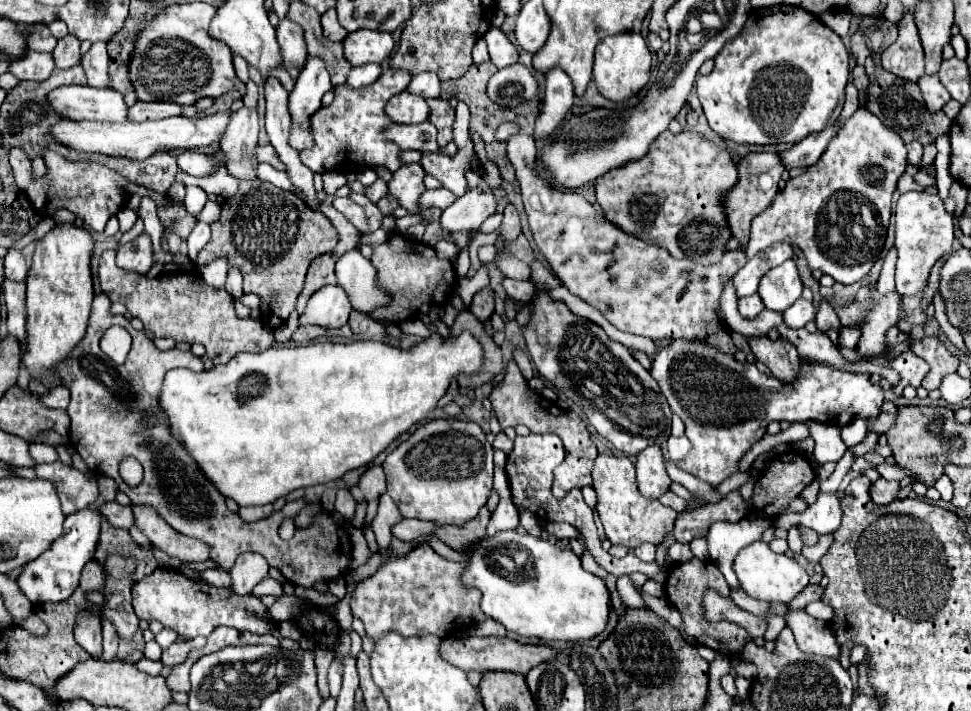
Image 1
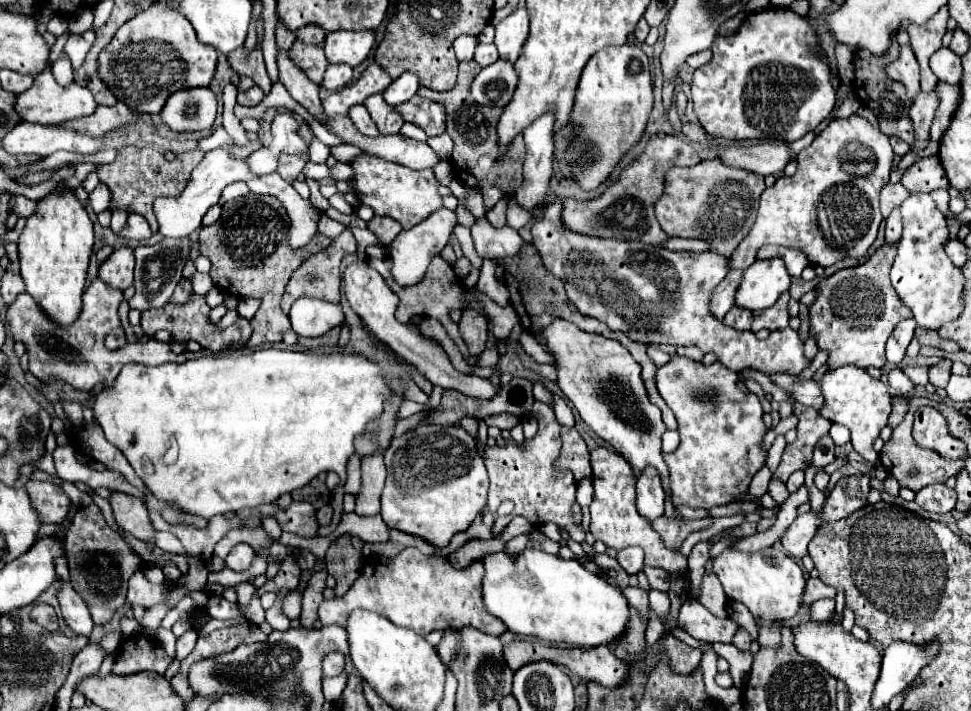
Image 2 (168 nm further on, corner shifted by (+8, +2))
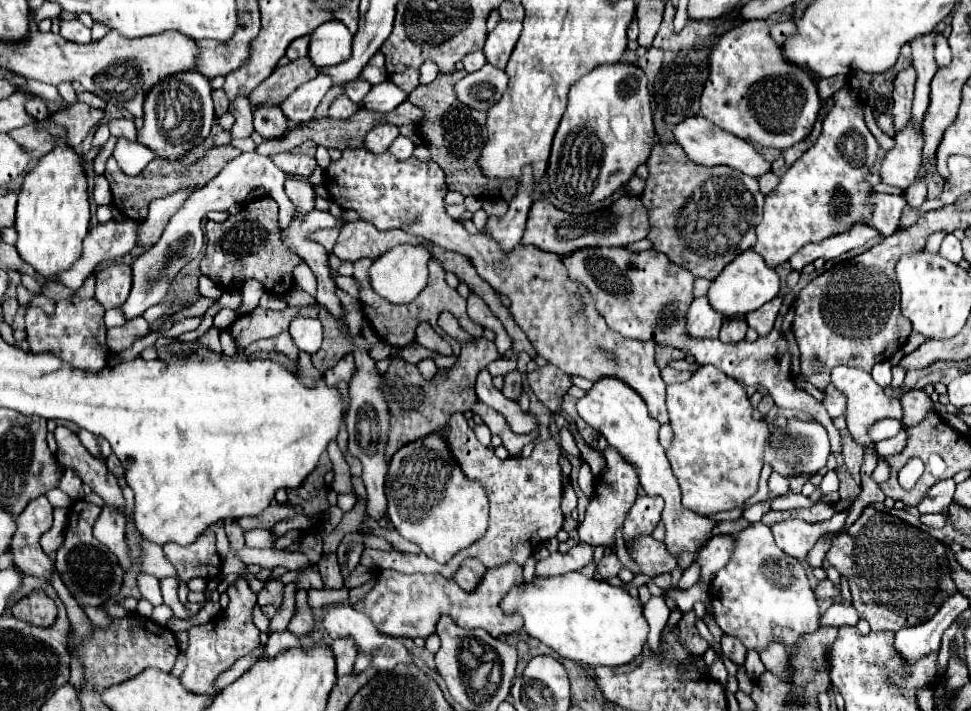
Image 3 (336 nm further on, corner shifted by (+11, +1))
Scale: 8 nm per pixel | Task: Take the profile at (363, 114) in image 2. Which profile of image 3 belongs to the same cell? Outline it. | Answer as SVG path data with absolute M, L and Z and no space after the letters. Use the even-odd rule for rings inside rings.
M339 95L333 105L329 107L329 117L331 119L349 119L351 113L359 111L359 107L355 103L351 103L351 99L347 99L347 95Z

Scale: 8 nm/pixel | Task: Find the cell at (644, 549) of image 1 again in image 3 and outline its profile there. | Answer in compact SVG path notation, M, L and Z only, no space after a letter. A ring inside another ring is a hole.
M611 553L611 555L603 557L603 559L597 563L597 569L595 569L595 571L597 571L601 577L609 579L609 577L615 577L615 575L619 573L619 569L621 569L621 563L619 563L619 559Z

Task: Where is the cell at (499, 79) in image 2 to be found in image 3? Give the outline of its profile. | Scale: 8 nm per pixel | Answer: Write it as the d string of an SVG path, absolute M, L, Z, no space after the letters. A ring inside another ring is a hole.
M483 65L475 73L467 73L461 81L455 83L455 95L461 103L487 111L499 101L507 89L507 73L493 65Z

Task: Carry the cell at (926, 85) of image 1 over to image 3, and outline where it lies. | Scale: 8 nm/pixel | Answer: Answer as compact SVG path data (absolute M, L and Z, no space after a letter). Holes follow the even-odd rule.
M909 123L901 133L895 135L895 147L885 153L879 167L881 183L907 189L919 173L921 165L923 135L917 135L915 127Z

